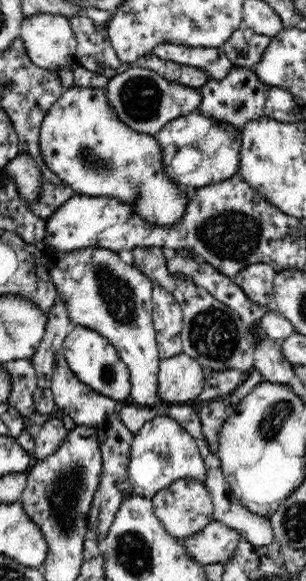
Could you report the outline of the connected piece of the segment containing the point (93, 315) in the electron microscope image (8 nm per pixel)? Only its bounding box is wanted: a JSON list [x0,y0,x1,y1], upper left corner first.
[48,247,163,410]

